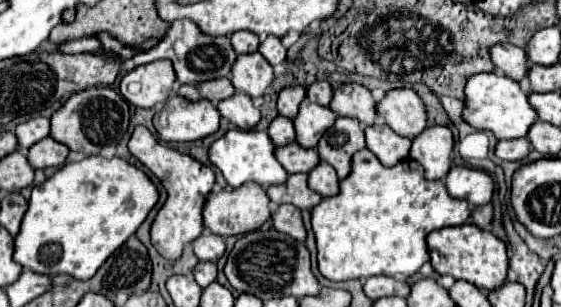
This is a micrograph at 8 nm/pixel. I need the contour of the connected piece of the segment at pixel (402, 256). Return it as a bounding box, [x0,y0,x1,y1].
[312,149,470,281]

